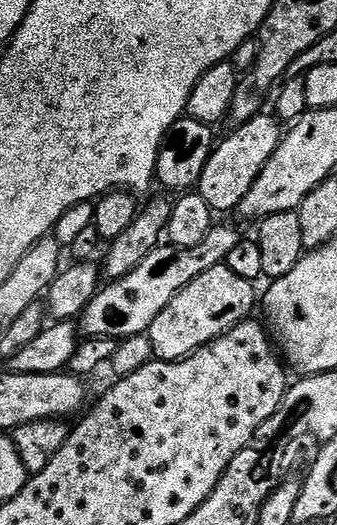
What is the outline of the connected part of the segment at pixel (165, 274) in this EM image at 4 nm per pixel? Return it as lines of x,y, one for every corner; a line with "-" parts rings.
217,223
210,234
198,246
193,248
173,248
161,246
155,248
142,261
142,266
134,270
126,278
105,283
97,292
96,297
86,306
82,317
82,332
85,337
104,337
117,342
127,336
143,336
148,327
174,302
174,294
178,294
194,278
206,274
206,270
214,270
214,266
225,263
242,239
228,224

